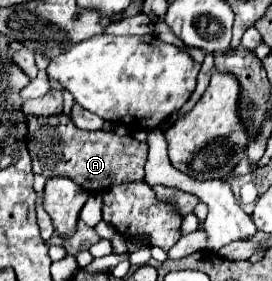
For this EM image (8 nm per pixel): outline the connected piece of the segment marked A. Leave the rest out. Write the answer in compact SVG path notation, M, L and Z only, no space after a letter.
M66 114L54 116L26 116L28 124L28 152L34 174L46 178L68 176L76 180L88 194L106 194L110 188L144 180L144 164L148 158L148 144L132 136L118 136L104 130L82 130Z

